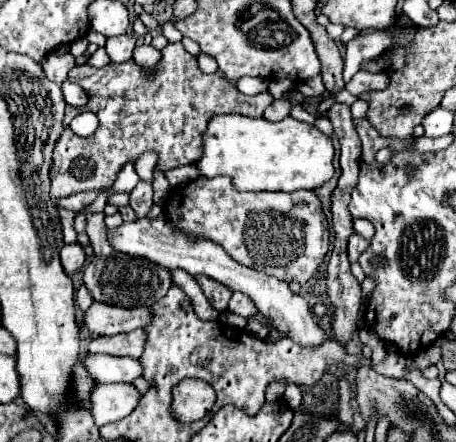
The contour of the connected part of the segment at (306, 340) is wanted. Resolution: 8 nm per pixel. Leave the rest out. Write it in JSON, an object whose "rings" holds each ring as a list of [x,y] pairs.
{"rings":[[[165,212],[153,220],[141,218],[135,222],[123,222],[121,226],[107,230],[107,240],[119,252],[147,258],[155,264],[165,266],[167,270],[181,268],[181,270],[189,272],[191,276],[203,274],[203,276],[209,276],[209,278],[221,282],[223,286],[231,288],[233,292],[243,292],[257,304],[257,310],[269,320],[269,324],[273,328],[277,328],[283,336],[289,336],[289,340],[293,340],[295,344],[299,344],[303,348],[315,348],[315,346],[321,346],[325,340],[329,340],[327,332],[315,322],[313,312],[309,314],[309,304],[303,296],[293,294],[285,282],[281,282],[273,276],[265,276],[265,272],[257,272],[253,268],[243,268],[225,250],[221,250],[221,246],[217,246],[209,240],[193,240],[191,236],[177,232],[177,228],[173,228],[173,224],[169,224],[169,216]]]}

